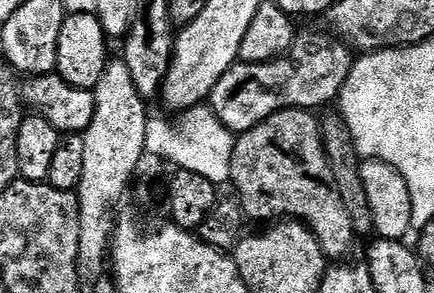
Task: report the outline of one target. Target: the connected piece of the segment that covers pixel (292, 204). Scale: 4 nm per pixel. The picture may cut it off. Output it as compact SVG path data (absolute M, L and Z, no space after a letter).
M282 109L273 115L269 115L269 119L265 119L257 127L253 127L248 133L242 134L235 142L235 150L233 151L233 167L231 168L230 184L235 185L237 200L239 206L243 209L244 218L255 221L263 221L262 223L271 223L276 219L294 219L308 225L315 233L317 243L321 243L321 251L326 255L328 262L339 263L344 260L343 257L357 242L357 234L353 227L353 222L349 219L349 214L345 211L345 203L341 203L341 194L337 192L337 183L333 183L333 171L329 171L329 159L325 155L325 147L321 139L321 131L319 130L319 117L314 112L306 109Z

